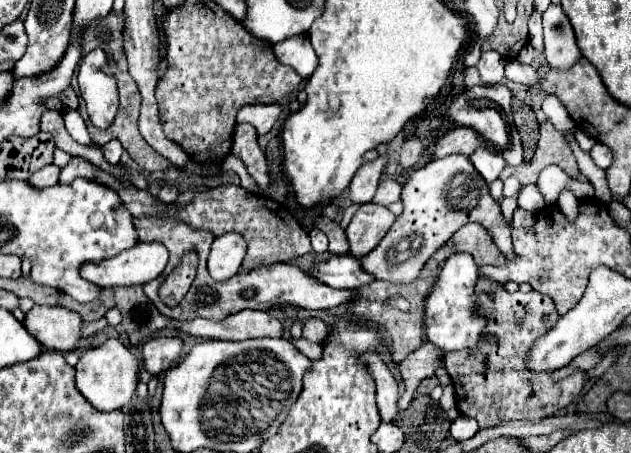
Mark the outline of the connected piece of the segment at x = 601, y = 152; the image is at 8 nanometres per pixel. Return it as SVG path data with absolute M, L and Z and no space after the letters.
M596 142L594 148L592 148L592 160L596 162L596 166L600 166L600 168L606 170L612 164L612 152L610 152L610 148L606 144Z

